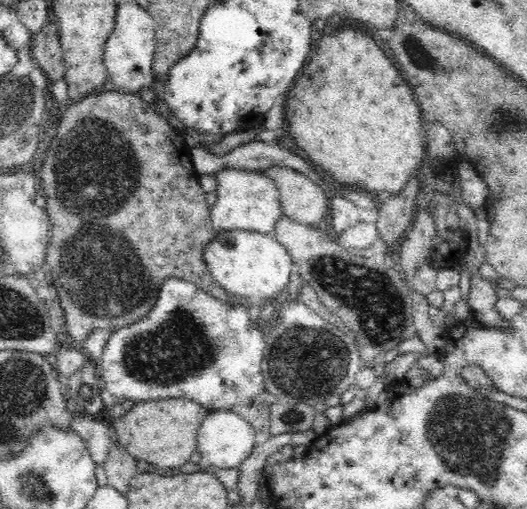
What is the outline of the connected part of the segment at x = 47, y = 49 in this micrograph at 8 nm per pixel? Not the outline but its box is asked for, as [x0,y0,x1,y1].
[32,22,65,82]

